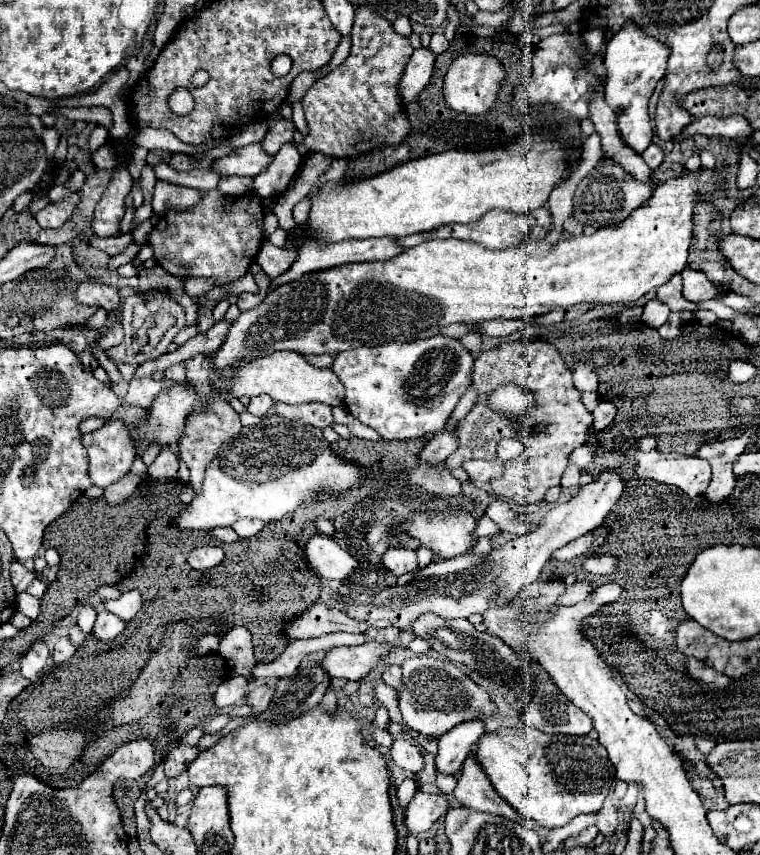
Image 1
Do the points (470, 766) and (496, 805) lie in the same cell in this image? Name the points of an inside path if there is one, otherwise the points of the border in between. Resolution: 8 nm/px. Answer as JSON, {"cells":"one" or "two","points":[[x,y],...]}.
{"cells":"one","points":[[478,800]]}

